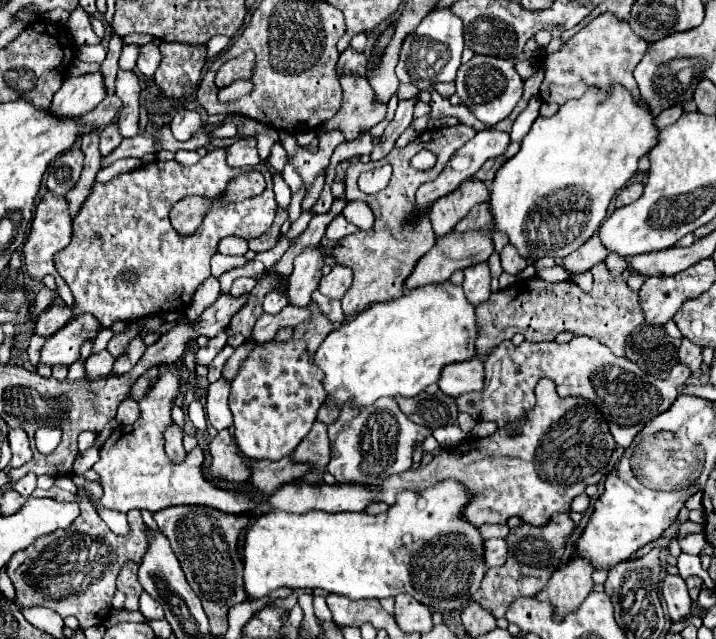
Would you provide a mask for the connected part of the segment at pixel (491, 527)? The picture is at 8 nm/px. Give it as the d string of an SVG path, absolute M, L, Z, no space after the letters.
M484 524L480 526L480 532L484 538L504 538L510 532L510 528L508 524Z

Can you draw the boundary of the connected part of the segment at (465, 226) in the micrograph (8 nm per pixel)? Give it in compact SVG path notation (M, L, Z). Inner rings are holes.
M482 202L474 206L474 212L462 220L454 232L466 232L466 230L490 230L494 228L494 216L490 212L490 202Z

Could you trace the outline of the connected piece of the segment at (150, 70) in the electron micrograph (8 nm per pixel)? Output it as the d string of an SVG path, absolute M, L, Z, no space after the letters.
M146 44L146 46L140 48L140 56L138 56L138 60L136 60L136 68L138 68L144 76L152 78L154 72L156 72L156 68L158 68L158 64L160 64L160 60L162 60L162 56L160 56L158 46L156 46L156 44Z

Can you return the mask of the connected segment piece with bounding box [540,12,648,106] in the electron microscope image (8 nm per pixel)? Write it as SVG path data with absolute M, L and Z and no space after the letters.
M610 12L600 14L578 34L574 34L558 52L542 60L546 76L544 82L540 84L540 98L544 102L556 102L562 106L572 98L580 98L590 86L608 88L612 82L622 84L632 92L632 96L638 98L640 92L632 72L646 54L646 50L648 42L642 40L626 20L618 20Z

